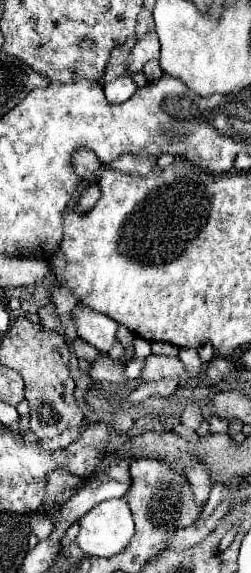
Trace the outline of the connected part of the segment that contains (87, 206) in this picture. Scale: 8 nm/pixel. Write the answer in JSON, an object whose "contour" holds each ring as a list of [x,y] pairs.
{"contour":[[[91,184],[91,186],[87,186],[85,190],[83,190],[83,194],[81,194],[81,198],[79,198],[79,204],[77,204],[77,212],[81,212],[81,214],[87,214],[93,206],[95,206],[95,202],[99,200],[99,186],[97,184]]]}

